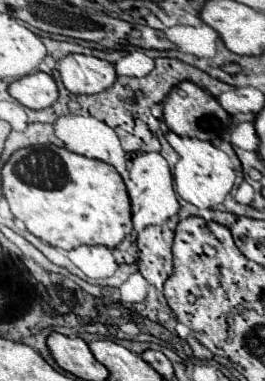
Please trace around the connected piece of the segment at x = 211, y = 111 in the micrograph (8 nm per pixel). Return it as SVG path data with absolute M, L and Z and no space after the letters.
M182 81L168 93L164 101L164 123L172 133L180 137L196 137L202 141L212 141L228 131L230 115L220 107L220 103L210 93L206 93L192 81Z

